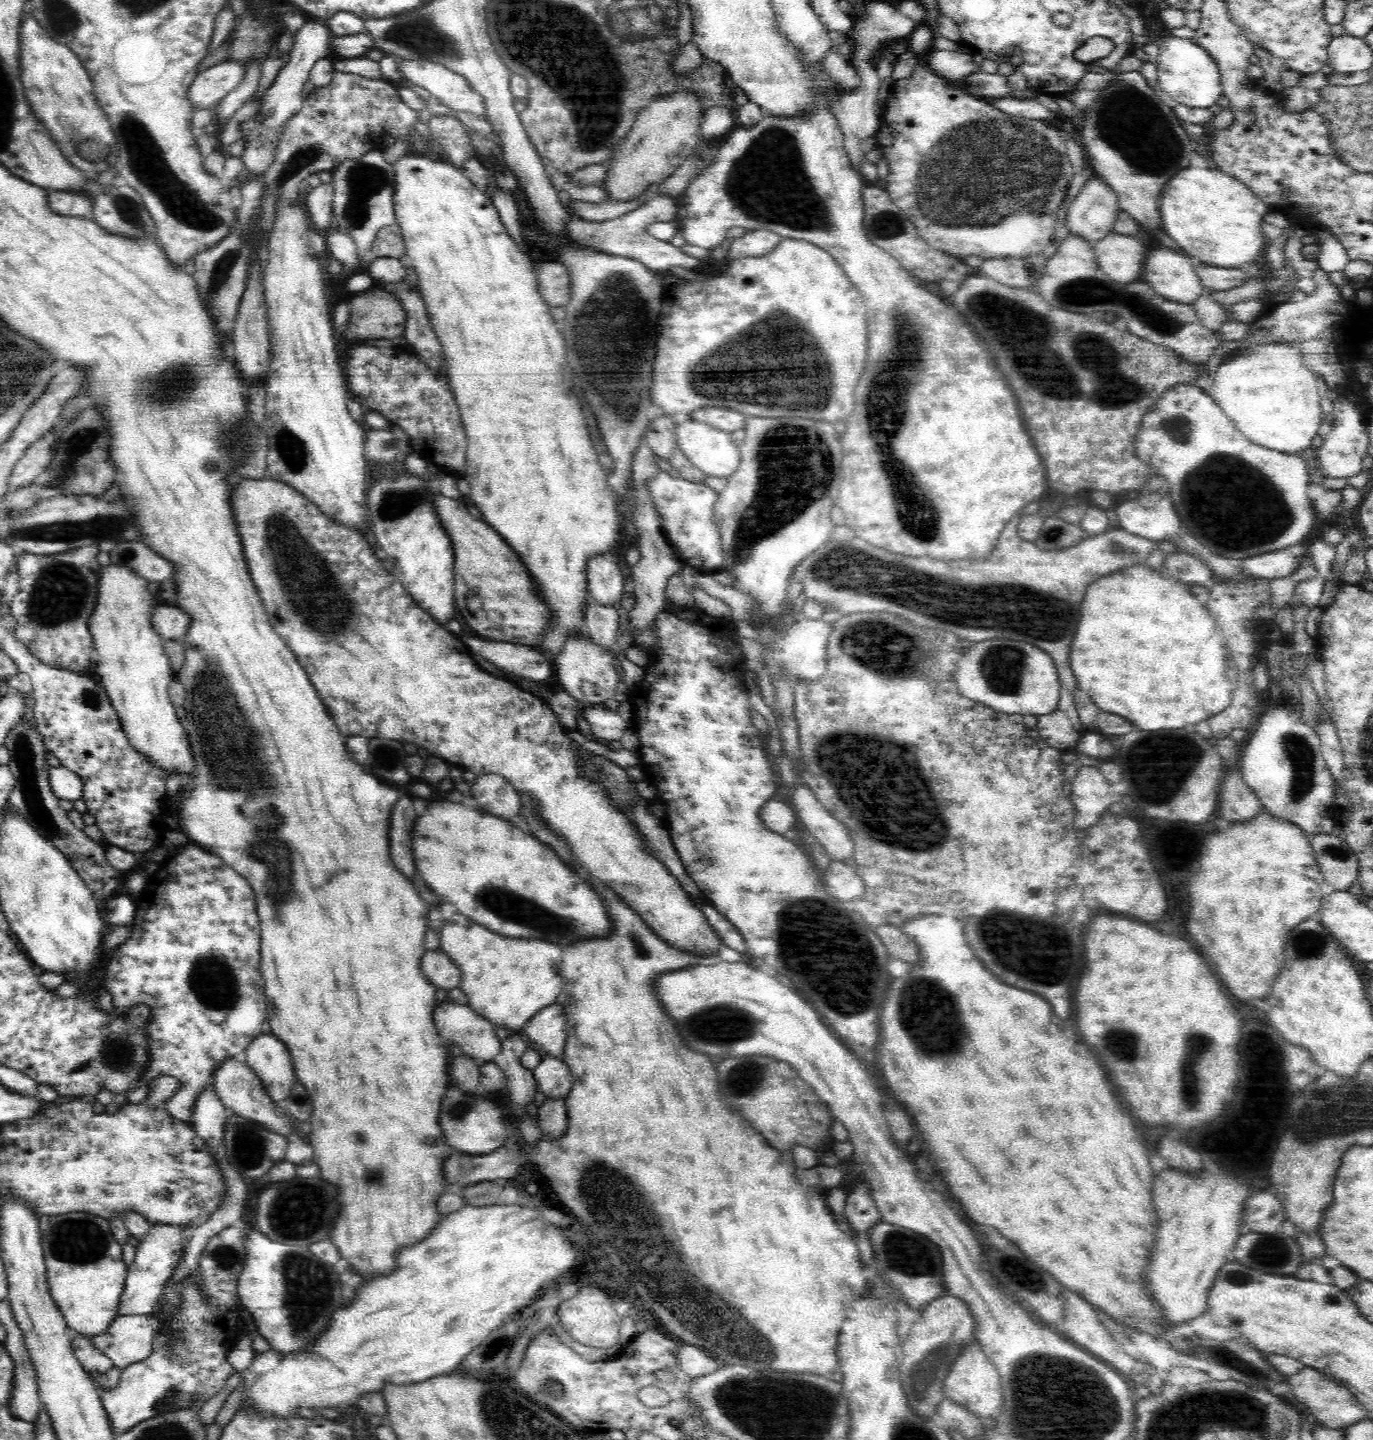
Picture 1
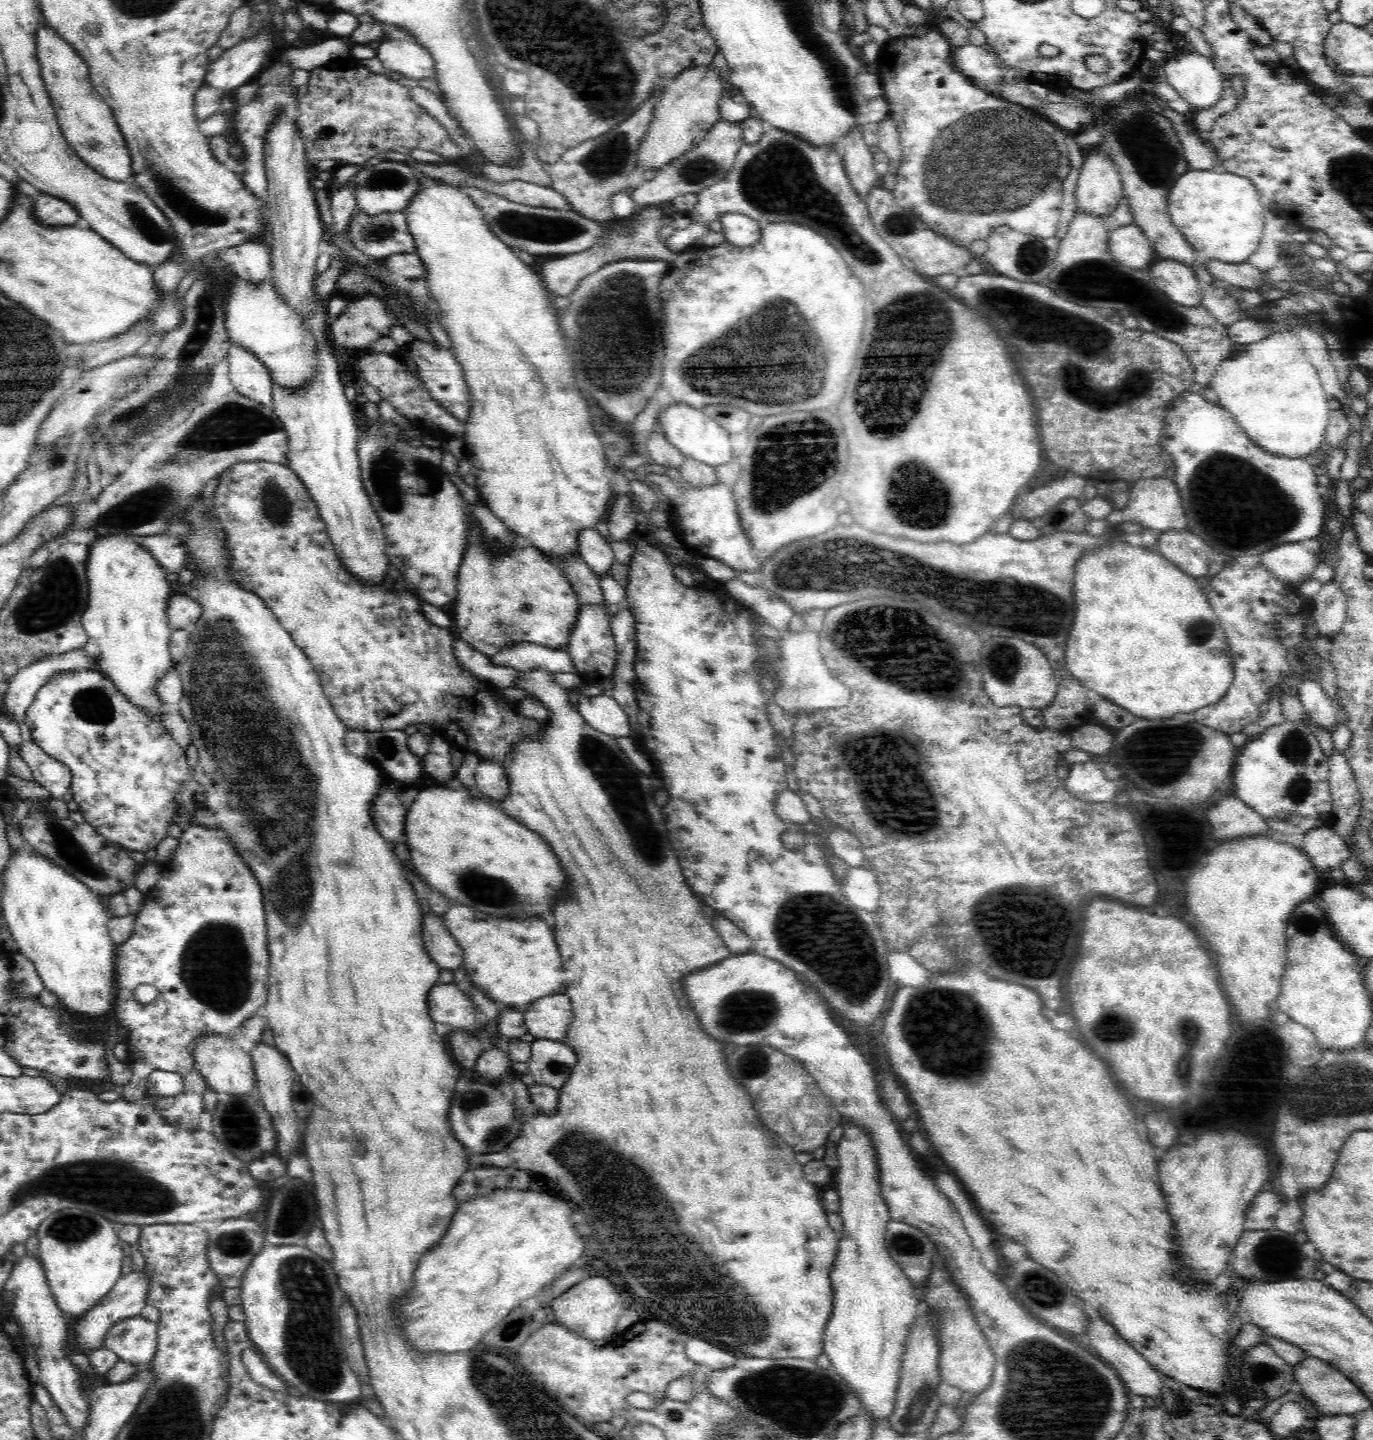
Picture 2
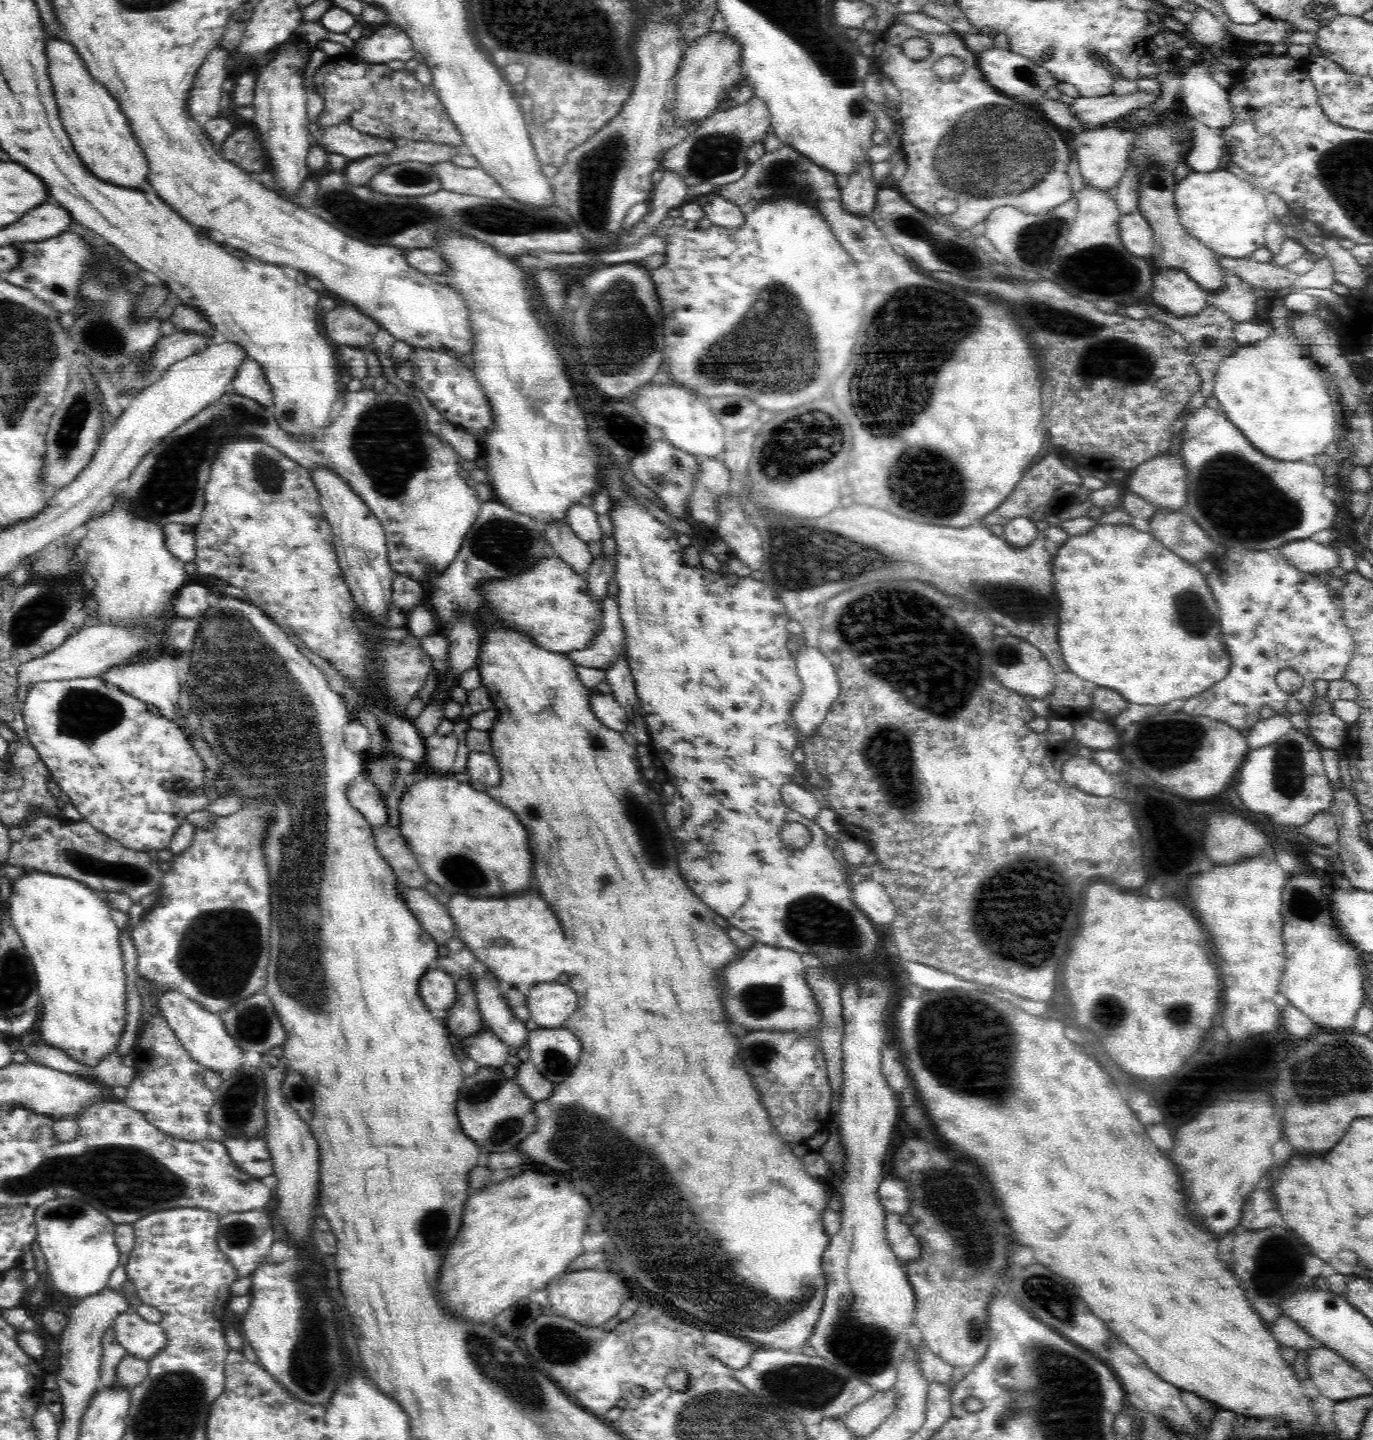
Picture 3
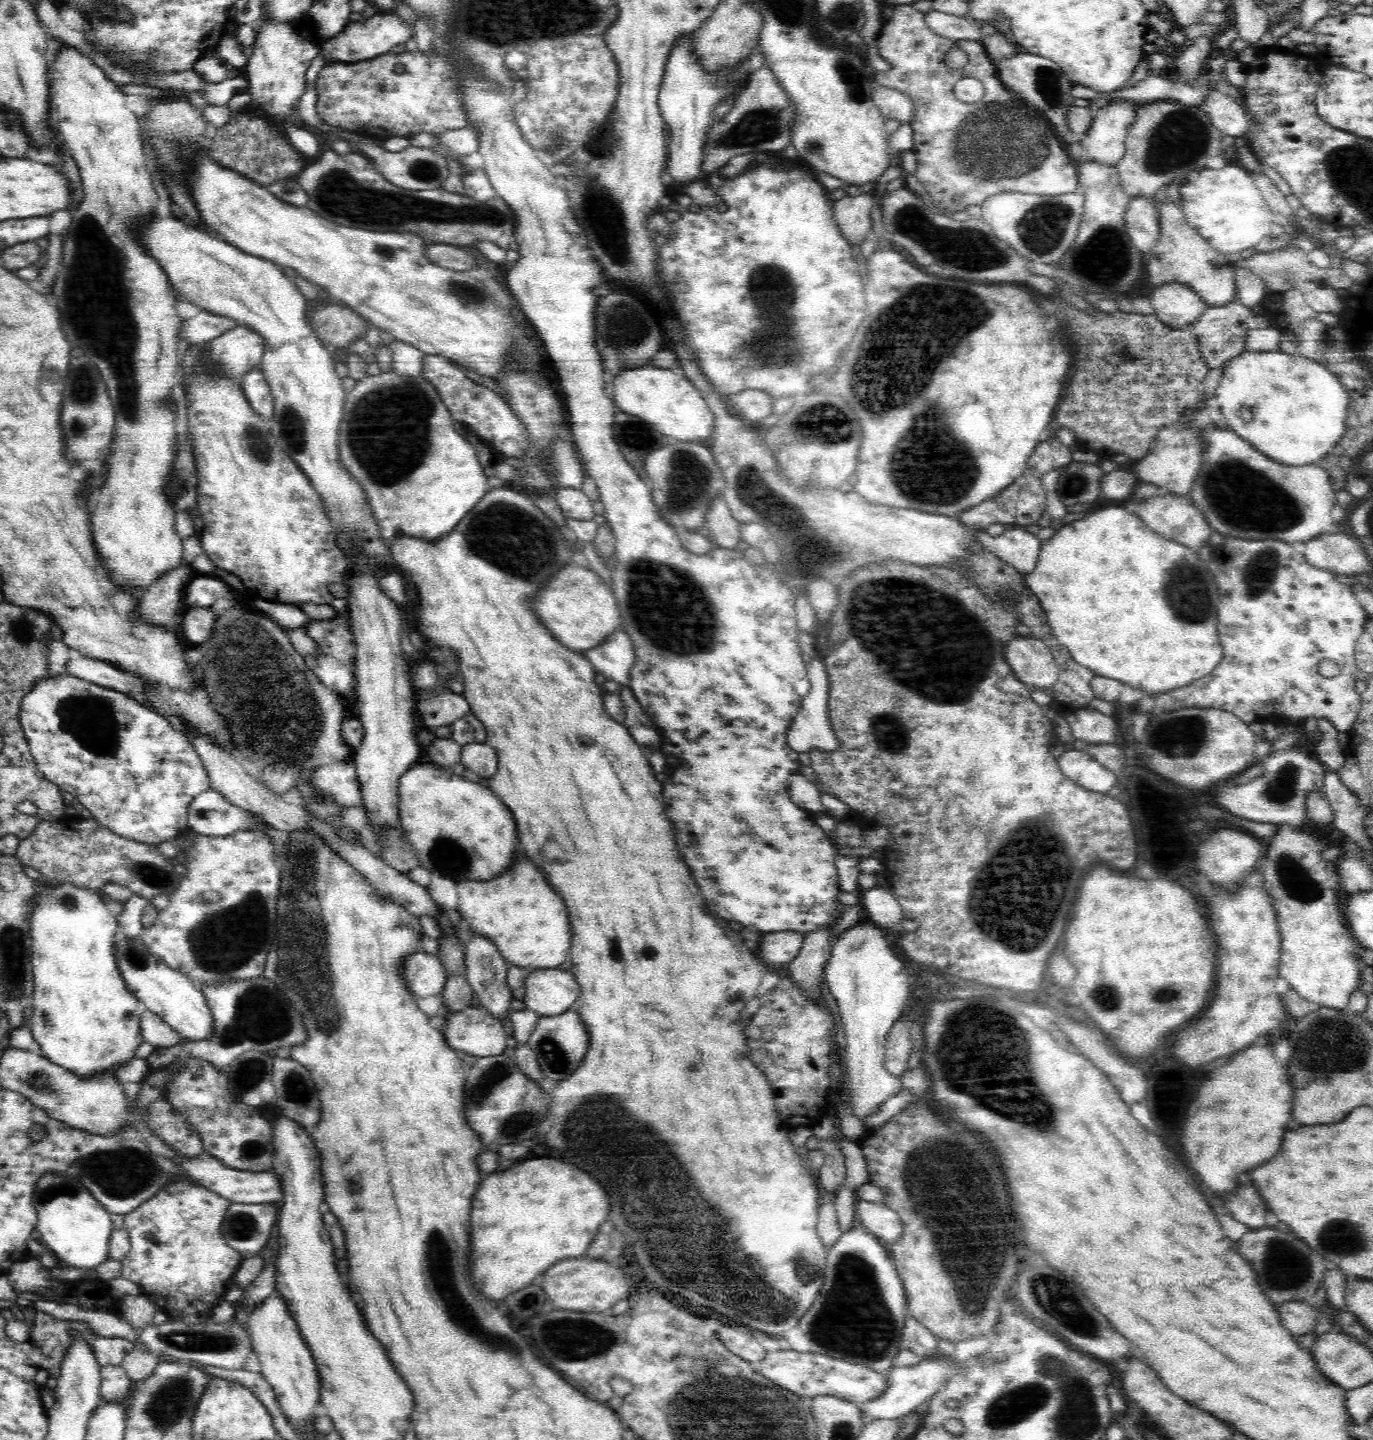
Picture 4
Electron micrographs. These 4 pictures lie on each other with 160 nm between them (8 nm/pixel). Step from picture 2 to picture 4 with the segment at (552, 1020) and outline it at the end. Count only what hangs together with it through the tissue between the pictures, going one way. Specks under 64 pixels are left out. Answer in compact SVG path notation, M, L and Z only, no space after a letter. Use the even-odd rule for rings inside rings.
M558 967L532 969L525 987L525 1008L541 1017L560 1016L568 1012L581 991L572 970L564 971Z

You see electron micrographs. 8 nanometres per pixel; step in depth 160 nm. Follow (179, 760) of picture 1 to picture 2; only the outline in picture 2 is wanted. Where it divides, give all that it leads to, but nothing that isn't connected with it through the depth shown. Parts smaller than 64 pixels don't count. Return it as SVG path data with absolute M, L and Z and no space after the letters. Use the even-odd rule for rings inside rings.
M98 536L94 543L89 545L88 562L86 562L89 602L81 621L86 634L100 648L96 670L111 680L132 704L145 708L153 722L163 726L164 722L160 716L171 707L160 701L156 686L158 686L158 680L164 678L164 672L168 672L175 664L169 653L169 640L173 629L168 624L167 606L173 594L178 591L178 586L168 583L166 579L168 571L164 570L145 548L141 547L139 544L141 537L136 537L138 537L136 538L138 543L120 541L117 536Z

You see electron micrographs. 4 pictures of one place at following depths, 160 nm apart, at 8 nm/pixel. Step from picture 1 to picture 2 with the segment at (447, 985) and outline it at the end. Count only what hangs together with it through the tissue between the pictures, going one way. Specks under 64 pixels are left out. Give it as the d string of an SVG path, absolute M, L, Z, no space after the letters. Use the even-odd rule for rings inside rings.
M434 912L426 913L423 916L423 945L427 950L428 956L432 962L435 962L440 970L456 970L463 966L463 950L458 946L454 937L447 931L443 925L444 918L440 915L434 915Z

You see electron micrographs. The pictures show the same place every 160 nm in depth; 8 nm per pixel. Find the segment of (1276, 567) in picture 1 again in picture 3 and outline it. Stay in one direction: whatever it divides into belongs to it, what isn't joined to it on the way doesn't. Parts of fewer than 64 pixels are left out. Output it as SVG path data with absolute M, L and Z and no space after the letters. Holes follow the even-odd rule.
M1302 539L1286 544L1278 551L1294 568L1317 574L1338 567L1339 549L1332 542L1321 544L1311 539Z

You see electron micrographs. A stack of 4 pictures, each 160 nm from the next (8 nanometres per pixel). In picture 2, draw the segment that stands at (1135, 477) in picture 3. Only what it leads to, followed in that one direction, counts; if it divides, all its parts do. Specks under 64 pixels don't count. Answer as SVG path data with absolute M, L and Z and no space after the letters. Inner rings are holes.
M1164 476L1156 478L1146 478L1146 480L1136 480L1129 490L1129 502L1124 509L1115 509L1106 518L1109 525L1119 524L1120 522L1132 522L1140 524L1143 528L1149 528L1159 533L1168 530L1186 530L1186 516L1182 510L1182 502L1178 496L1178 490L1174 482Z

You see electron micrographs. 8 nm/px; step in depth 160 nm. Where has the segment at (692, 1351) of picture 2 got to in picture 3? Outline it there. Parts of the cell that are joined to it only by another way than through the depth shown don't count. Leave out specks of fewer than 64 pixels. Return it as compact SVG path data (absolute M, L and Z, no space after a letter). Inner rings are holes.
M708 1332L701 1344L708 1355L734 1370L745 1367L752 1354L762 1348L756 1342L744 1342L722 1332Z

